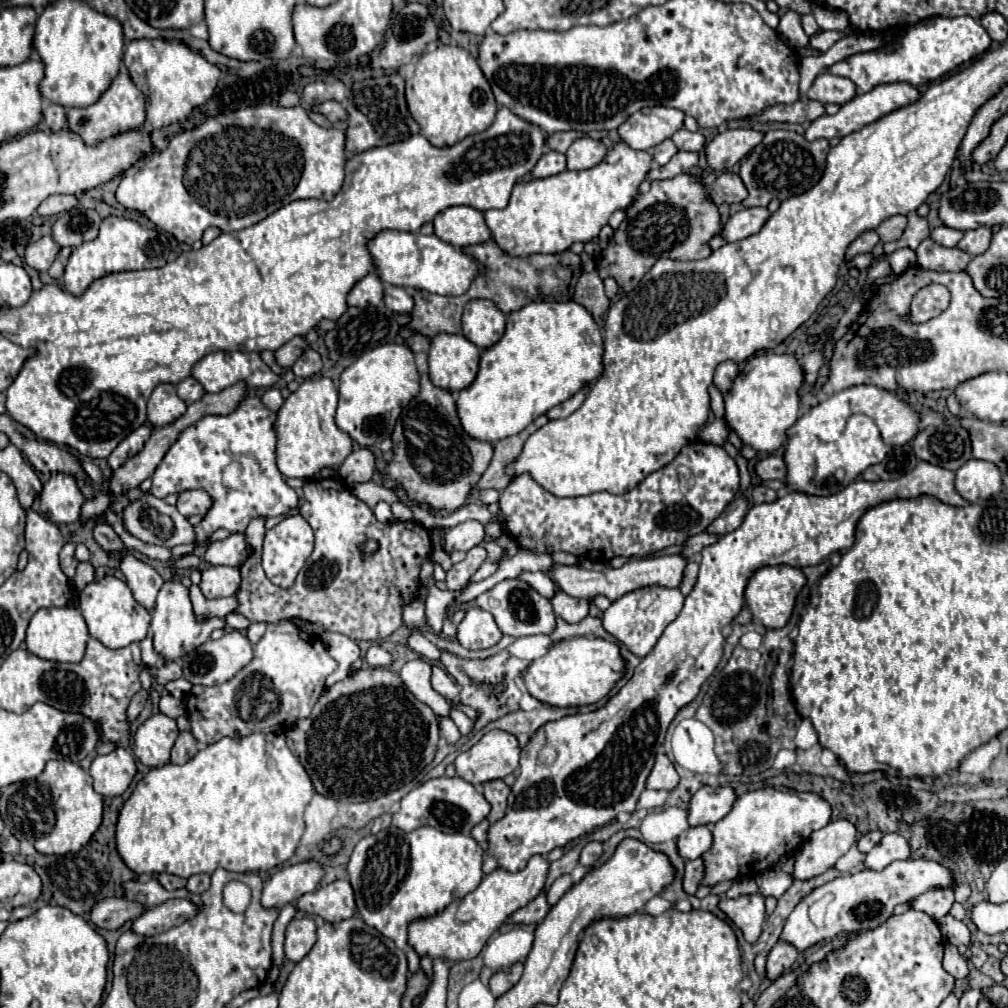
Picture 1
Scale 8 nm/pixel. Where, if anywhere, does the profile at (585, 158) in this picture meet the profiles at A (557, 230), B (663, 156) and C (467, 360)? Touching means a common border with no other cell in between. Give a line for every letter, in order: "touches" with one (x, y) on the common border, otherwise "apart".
A: touches (589, 167)
B: apart
C: apart

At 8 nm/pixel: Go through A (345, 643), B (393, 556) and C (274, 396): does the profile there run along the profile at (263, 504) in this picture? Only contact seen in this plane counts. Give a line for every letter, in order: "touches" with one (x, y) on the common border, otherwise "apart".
A: apart
B: touches (253, 518)
C: touches (267, 406)

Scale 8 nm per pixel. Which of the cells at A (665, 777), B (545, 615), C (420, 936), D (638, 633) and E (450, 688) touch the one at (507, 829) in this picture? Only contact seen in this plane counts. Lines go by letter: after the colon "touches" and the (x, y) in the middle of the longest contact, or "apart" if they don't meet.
A: touches (651, 769)
B: apart
C: touches (522, 867)
D: touches (665, 629)
E: apart

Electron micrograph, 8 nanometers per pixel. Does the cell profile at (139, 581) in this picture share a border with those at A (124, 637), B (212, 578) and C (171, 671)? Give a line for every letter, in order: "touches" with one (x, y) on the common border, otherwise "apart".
A: touches (135, 599)
B: apart
C: apart

